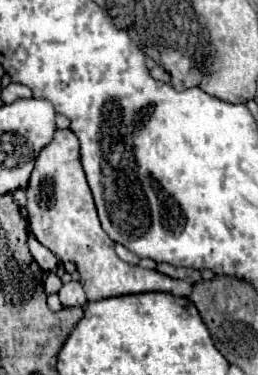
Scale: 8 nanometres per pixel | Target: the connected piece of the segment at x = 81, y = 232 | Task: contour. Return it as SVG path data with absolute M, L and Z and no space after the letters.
M57 130L53 142L49 146L45 146L41 150L41 154L37 156L35 170L31 174L29 188L27 188L27 220L29 220L29 230L43 246L47 246L51 252L55 252L55 256L59 256L61 262L73 262L77 266L77 272L81 276L79 282L89 300L103 300L103 298L111 298L111 296L139 294L139 292L167 292L173 296L191 294L189 282L169 278L157 270L145 270L145 268L127 264L115 254L113 240L105 234L105 230L101 228L101 222L97 218L93 196L87 186L85 172L83 172L83 166L79 160L79 140L71 130Z

